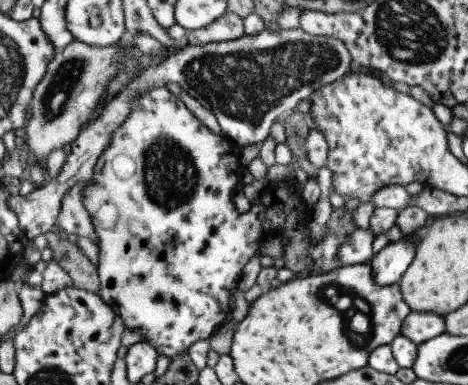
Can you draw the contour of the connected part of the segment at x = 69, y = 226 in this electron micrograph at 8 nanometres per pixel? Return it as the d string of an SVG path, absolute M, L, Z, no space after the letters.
M77 181L71 187L71 191L63 196L58 226L70 235L85 236L97 245L99 244L99 235L93 224L93 217L83 203L83 190L85 190L85 183Z

